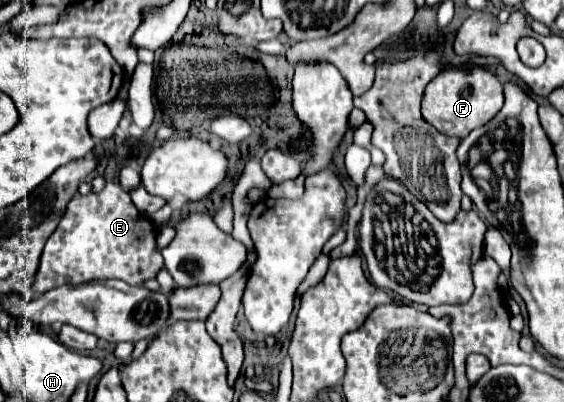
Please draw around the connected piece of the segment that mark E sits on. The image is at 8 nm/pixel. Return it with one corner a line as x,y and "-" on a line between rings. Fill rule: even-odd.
108,181
100,193
74,197
42,251
30,299
60,285
80,285
94,279
124,279
130,285
156,279
164,267
156,235
158,227
134,207
130,195
114,181

